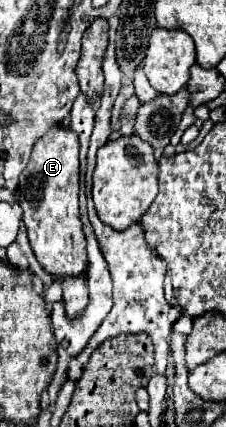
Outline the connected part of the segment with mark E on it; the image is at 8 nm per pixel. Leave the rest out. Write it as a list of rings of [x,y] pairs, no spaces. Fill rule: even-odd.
[[[53,126],[37,144],[33,146],[31,160],[19,176],[19,204],[23,208],[23,222],[27,226],[31,248],[43,266],[43,270],[55,278],[83,276],[87,272],[87,250],[85,234],[79,212],[79,140],[77,134],[63,126]]]

